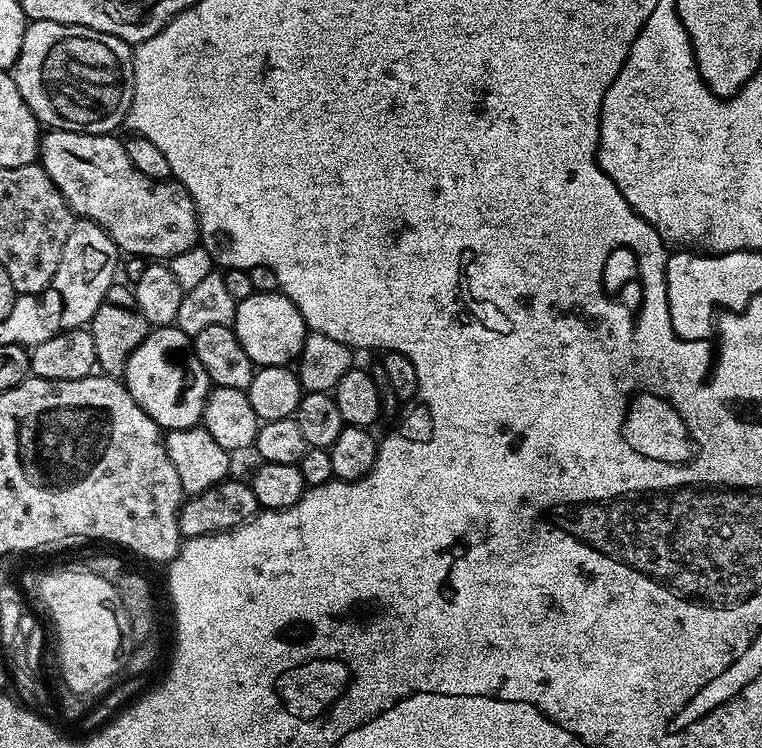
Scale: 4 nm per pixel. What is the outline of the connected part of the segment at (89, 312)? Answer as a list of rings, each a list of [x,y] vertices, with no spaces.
[[[83,218],[73,223],[70,238],[66,238],[66,246],[62,246],[62,262],[58,262],[58,270],[54,270],[50,285],[51,291],[60,295],[61,329],[91,325],[98,306],[102,306],[106,294],[117,279],[120,259],[122,260],[122,253],[105,228]]]

